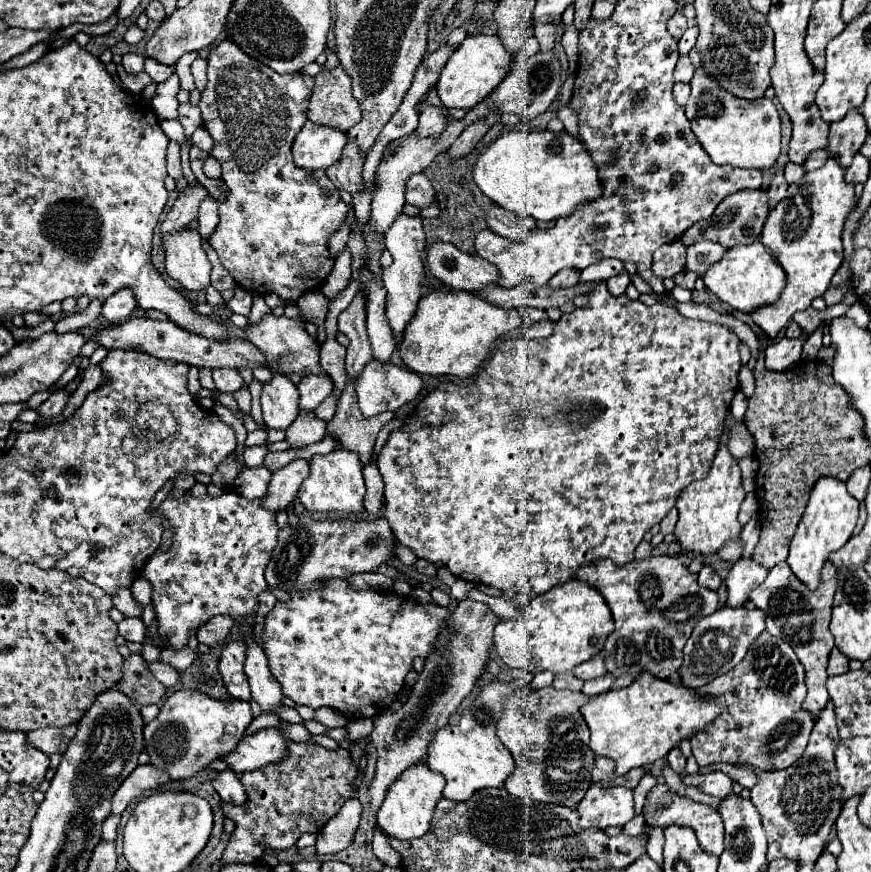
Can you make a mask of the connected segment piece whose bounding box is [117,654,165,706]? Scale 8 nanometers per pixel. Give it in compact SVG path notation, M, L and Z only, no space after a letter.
M131 654L131 658L125 660L123 678L117 684L117 688L141 706L159 704L159 698L163 698L165 694L163 684L159 684L157 678L149 672L147 664L141 660L139 654Z

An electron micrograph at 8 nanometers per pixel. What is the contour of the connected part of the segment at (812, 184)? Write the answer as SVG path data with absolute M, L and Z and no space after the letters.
M829 158L825 166L803 174L799 182L791 184L785 198L769 212L761 232L761 242L775 254L787 272L787 286L779 300L751 314L767 336L775 338L797 310L809 308L811 300L823 296L829 288L831 276L843 260L843 222L853 210L855 202L855 186L843 180L843 168L835 158Z

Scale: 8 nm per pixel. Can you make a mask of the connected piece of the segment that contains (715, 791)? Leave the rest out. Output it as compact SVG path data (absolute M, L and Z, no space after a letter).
M709 772L709 774L699 774L699 776L683 776L683 782L689 786L699 788L705 794L723 798L731 792L731 778L723 772Z

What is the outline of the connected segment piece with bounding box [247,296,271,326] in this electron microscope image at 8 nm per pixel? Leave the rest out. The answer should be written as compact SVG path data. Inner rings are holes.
M253 296L253 308L249 314L249 324L247 326L255 326L263 316L267 316L271 312L271 308L263 302L261 296Z

